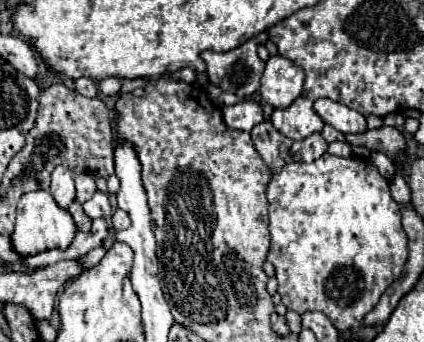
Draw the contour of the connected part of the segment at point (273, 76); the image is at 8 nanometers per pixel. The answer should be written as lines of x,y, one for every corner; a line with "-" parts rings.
271,56
261,76
261,98
273,108
289,108
301,96
305,74
283,56

